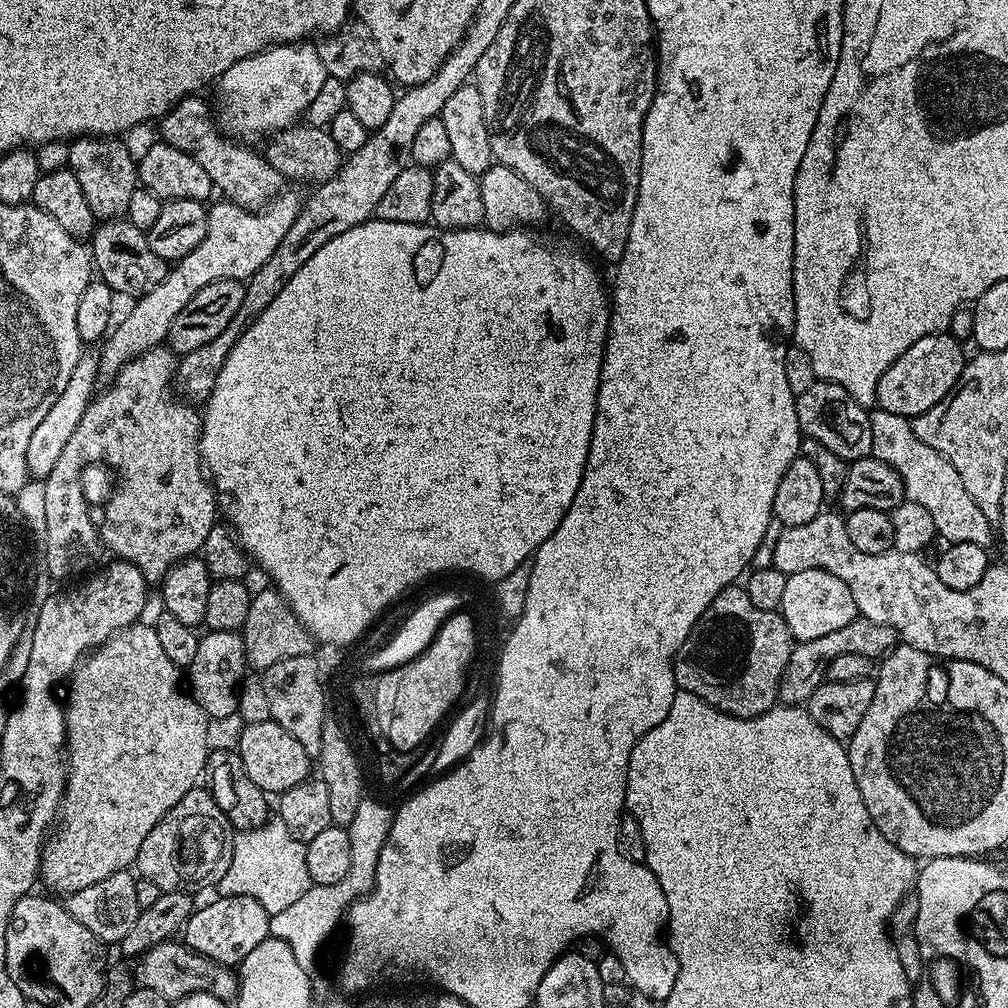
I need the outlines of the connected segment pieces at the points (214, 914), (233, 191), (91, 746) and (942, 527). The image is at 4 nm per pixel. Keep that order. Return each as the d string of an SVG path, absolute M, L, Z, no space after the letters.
M220 896L209 904L195 909L186 923L182 933L183 943L200 956L210 958L219 964L239 966L258 946L258 942L269 939L268 921L270 919L266 910L254 898L249 896Z
M203 95L187 96L182 102L178 102L165 116L160 117L159 139L163 143L174 146L186 154L193 156L201 164L202 170L210 174L213 185L224 191L225 201L237 204L239 208L245 208L251 212L259 212L268 207L285 191L286 181L274 166L270 166L268 159L259 151L251 152L243 148L243 143L222 134L214 119L213 109L208 109L208 104L203 100Z
M144 623L121 628L99 648L93 648L76 665L67 685L64 717L68 727L68 783L64 785L56 833L54 828L40 854L39 879L49 893L77 892L135 865L146 834L162 822L171 808L178 806L179 800L186 798L191 788L201 783L200 775L205 775L208 768L209 718L182 687L181 669L166 658L155 627Z
M873 422L870 426L873 439L872 453L877 460L886 462L894 470L898 470L900 480L904 484L904 495L910 502L918 502L934 518L936 535L948 544L958 542L974 542L985 546L991 545L994 532L988 519L978 510L978 502L970 498L966 486L962 486L962 478L958 478L958 470L950 466L938 450L930 450L926 442L922 442L912 433L912 425L908 422Z

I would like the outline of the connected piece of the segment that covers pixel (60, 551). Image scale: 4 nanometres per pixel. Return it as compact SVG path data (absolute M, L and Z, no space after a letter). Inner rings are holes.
M161 346L161 347L158 347L158 348L151 348L151 349L149 349L149 351L148 351L148 352L143 352L143 353L142 353L142 355L140 355L140 356L136 356L136 357L134 357L134 359L133 359L133 360L128 360L128 361L127 361L127 362L126 362L126 363L124 363L124 365L122 365L122 366L121 366L121 368L119 368L119 369L118 369L118 370L117 370L117 371L116 371L116 375L115 375L115 376L113 376L113 377L111 377L111 380L110 380L110 383L109 383L109 384L112 384L112 385L110 385L110 386L109 386L109 388L108 388L108 389L106 389L106 390L105 390L105 392L104 392L104 393L102 393L102 391L101 391L101 392L100 392L100 393L99 393L99 394L96 394L96 395L94 395L94 396L93 396L93 397L92 397L92 400L91 400L91 401L89 401L89 403L88 403L88 409L86 409L86 410L85 410L85 413L84 413L84 415L82 415L82 418L81 418L81 421L80 421L80 422L79 422L79 423L78 423L78 426L77 426L77 429L76 429L76 430L74 430L74 432L73 432L73 433L72 433L72 435L71 435L71 437L70 437L70 439L72 439L72 444L84 444L84 452L92 452L92 456L66 456L66 450L68 450L68 446L67 446L67 444L66 444L66 445L65 445L65 447L64 447L64 449L63 449L63 451L62 451L62 453L61 453L61 455L60 455L60 457L59 457L59 459L58 459L58 460L57 460L57 462L56 462L56 463L55 463L55 465L54 465L54 467L53 467L53 469L52 469L52 471L50 471L50 474L48 474L48 476L47 476L47 477L46 477L46 478L44 478L44 479L43 479L43 481L44 481L44 485L45 485L45 486L46 486L46 489L45 489L45 515L46 515L46 530L45 530L45 531L44 531L44 533L43 533L43 534L42 534L42 536L43 536L43 539L46 539L46 542L45 542L45 544L44 544L44 552L43 552L43 548L42 548L42 558L43 558L43 556L44 556L44 558L45 558L45 560L46 560L46 568L47 568L47 570L48 570L48 572L49 572L49 574L50 574L50 575L51 575L51 576L52 576L52 577L54 577L54 578L58 578L58 579L60 579L60 580L62 580L62 579L64 579L64 578L70 578L70 577L72 577L72 576L76 576L76 575L78 575L78 574L80 574L80 573L82 573L82 572L84 572L84 571L85 571L85 572L84 572L84 573L87 573L87 572L88 572L88 571L89 571L89 570L90 570L90 569L88 569L88 568L89 568L89 567L90 567L90 566L91 566L91 565L92 565L92 564L93 564L93 563L94 563L94 562L95 562L95 561L96 561L96 560L97 560L97 558L98 558L98 556L99 556L99 554L100 554L100 536L101 536L101 538L102 538L102 539L104 539L104 544L105 544L105 546L106 546L106 547L108 547L108 548L109 548L109 550L110 550L110 551L112 551L112 552L113 552L113 553L112 553L112 554L111 554L111 555L112 555L112 556L113 556L113 557L116 557L116 558L119 558L119 559L122 559L122 560L125 560L125 561L126 561L126 562L130 562L130 563L131 563L131 564L133 564L133 565L134 565L134 566L138 566L138 570L139 570L139 571L140 571L140 572L141 572L141 573L142 573L142 574L143 574L143 575L144 575L144 579L145 579L145 580L147 580L147 581L149 581L149 582L160 582L160 581L163 581L163 578L164 578L164 576L165 576L165 574L167 574L167 573L168 573L168 571L169 571L169 570L170 570L170 569L171 569L171 568L173 568L173 567L174 567L174 566L175 566L175 565L176 565L176 564L177 564L177 563L178 563L178 561L180 561L180 560L187 560L187 559L189 559L189 558L192 558L192 557L195 557L195 556L196 556L196 555L197 555L197 553L199 553L199 552L200 552L200 551L201 551L201 549L203 549L203 546L204 546L204 543L205 543L205 542L206 542L206 534L210 534L210 530L211 530L211 529L212 529L212 528L213 528L213 527L214 527L214 526L215 526L215 524L217 524L217 522L218 522L218 505L217 505L217 503L216 503L216 490L215 490L215 487L214 487L214 485L213 485L213 483L212 483L212 481L211 481L211 479L209 479L209 477L208 477L208 476L207 476L207 475L206 475L206 469L205 469L205 467L204 467L204 461L203 461L203 460L201 460L201 458L200 458L200 425L201 425L201 423L202 423L202 416L201 416L201 413L200 413L200 412L199 412L199 411L197 411L197 409L196 409L196 412L195 412L195 410L194 410L194 409L192 409L192 408L195 408L195 407L193 407L193 405L192 405L192 404L191 404L191 403L188 403L188 402L185 402L185 401L184 401L184 400L183 400L183 399L181 399L181 397L180 397L180 396L179 396L179 395L177 395L177 393L176 393L176 392L175 392L175 391L174 391L174 388L173 388L173 384L174 384L174 373L175 373L175 371L176 371L176 366L177 366L177 363L178 363L178 356L177 356L177 353L175 353L175 352L173 352L173 351L171 351L171 350L169 350L169 349L168 349L168 348L167 348L167 347L164 347L164 346ZM97 462L99 462L99 463L102 463L102 464L105 464L105 465L106 465L106 467L107 467L107 468L110 468L110 469L112 469L112 471L113 471L113 473L114 473L114 476L115 476L115 480L114 480L114 487L113 487L113 489L112 489L112 496L111 496L111 498L110 498L110 499L108 499L108 501L106 501L106 502L105 502L105 503L104 503L104 505L102 505L102 512L104 512L104 525L102 525L102 526L101 526L101 528L100 528L100 536L99 536L99 534L98 534L98 532L97 532L97 530L96 530L96 526L95 526L95 524L94 524L94 522L93 522L93 520L92 520L92 516L91 516L91 514L90 514L90 512L92 512L92 508L91 508L91 505L89 505L89 504L88 504L88 503L87 503L87 502L86 502L86 500L85 500L85 499L84 499L84 497L83 497L83 491L82 491L82 484L81 484L81 472L82 472L82 470L83 470L83 469L85 469L85 468L86 468L86 466L88 466L88 465L90 465L90 464L93 464L93 463L97 463Z

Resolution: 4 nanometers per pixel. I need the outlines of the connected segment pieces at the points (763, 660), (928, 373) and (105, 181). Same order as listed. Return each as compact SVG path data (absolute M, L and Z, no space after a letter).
M743 587L723 588L718 598L714 598L714 602L706 606L702 618L694 622L686 642L682 642L682 646L676 651L672 669L677 689L694 694L718 711L743 720L761 716L763 712L777 707L780 679L790 662L793 647L792 635L784 619L780 617L779 611L758 610L758 606L750 602L748 593Z
M937 334L918 338L902 358L898 358L878 378L876 391L876 408L879 411L889 412L892 418L911 418L930 410L942 398L952 393L952 388L958 382L966 363L966 355L961 341L951 334Z
M81 136L70 143L68 167L78 178L82 194L95 214L97 221L123 217L130 206L130 194L138 187L138 164L123 139L110 136Z

